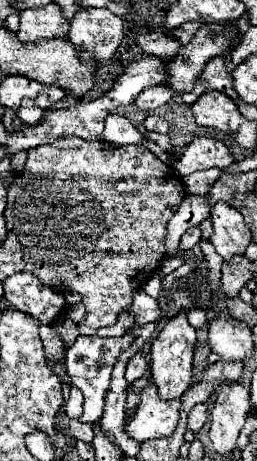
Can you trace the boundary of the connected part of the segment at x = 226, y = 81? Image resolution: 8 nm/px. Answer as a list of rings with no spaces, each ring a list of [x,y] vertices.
[[[213,57],[211,61],[207,61],[205,69],[201,71],[201,75],[197,77],[195,89],[191,93],[183,93],[183,103],[191,105],[195,99],[199,99],[205,91],[221,91],[227,97],[237,97],[235,89],[233,89],[233,77],[231,73],[227,73],[223,57]]]

